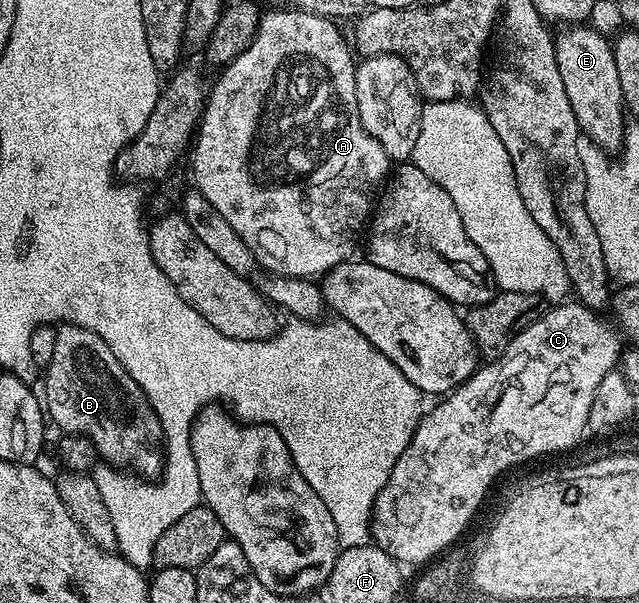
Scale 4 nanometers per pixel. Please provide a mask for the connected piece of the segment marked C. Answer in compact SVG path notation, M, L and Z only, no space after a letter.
M557 303L552 307L546 308L537 320L530 323L526 329L521 330L513 336L513 342L507 347L504 357L498 357L482 364L477 372L470 375L466 381L458 385L452 393L442 396L441 401L433 410L426 412L422 416L421 422L417 424L415 435L411 443L399 455L383 491L373 504L373 520L371 522L371 541L387 555L391 555L402 566L417 565L424 566L426 563L434 560L438 555L445 552L454 544L453 541L469 525L469 520L477 513L477 508L481 505L481 500L485 497L485 492L493 485L493 480L500 475L504 469L509 469L512 465L517 465L520 461L529 461L532 457L541 457L544 453L557 453L560 449L569 449L573 444L576 446L582 440L581 436L586 436L589 428L589 412L591 411L591 399L595 399L595 387L603 383L603 375L618 368L623 352L623 344L617 338L617 333L601 318L602 314L598 310L589 308L588 305L572 303Z

